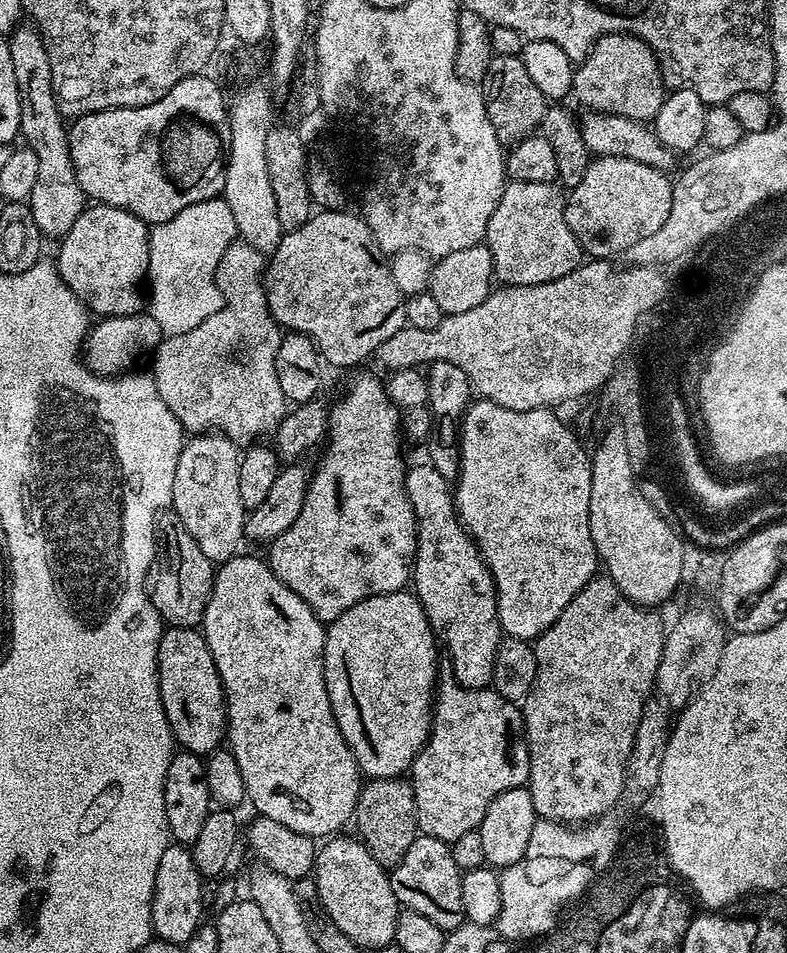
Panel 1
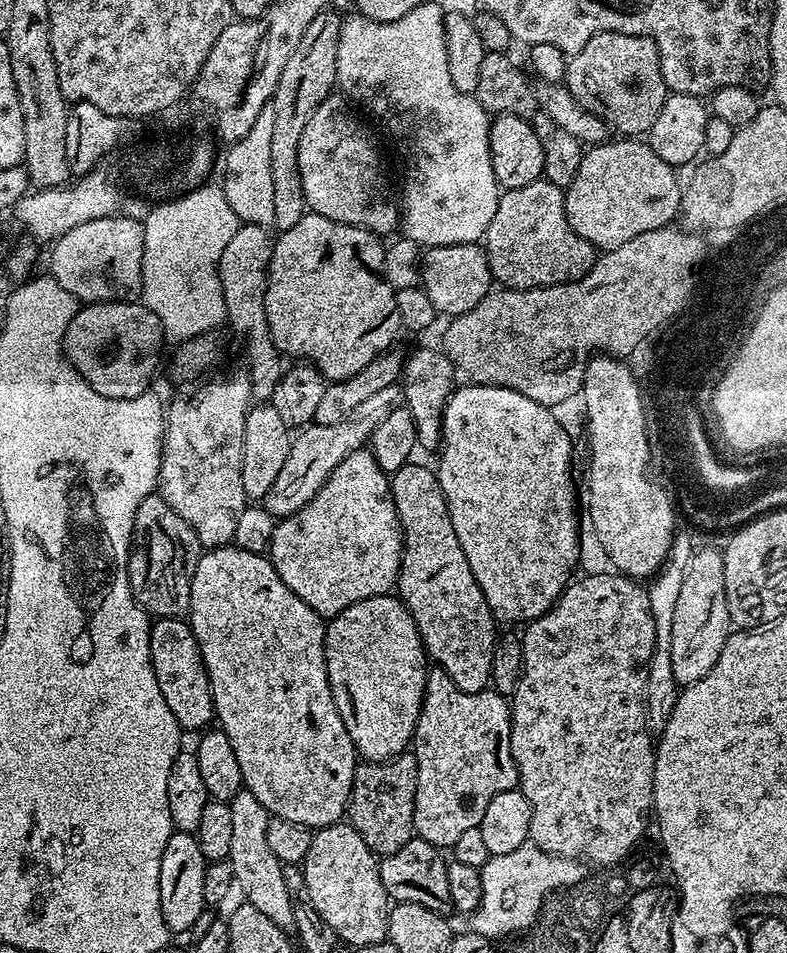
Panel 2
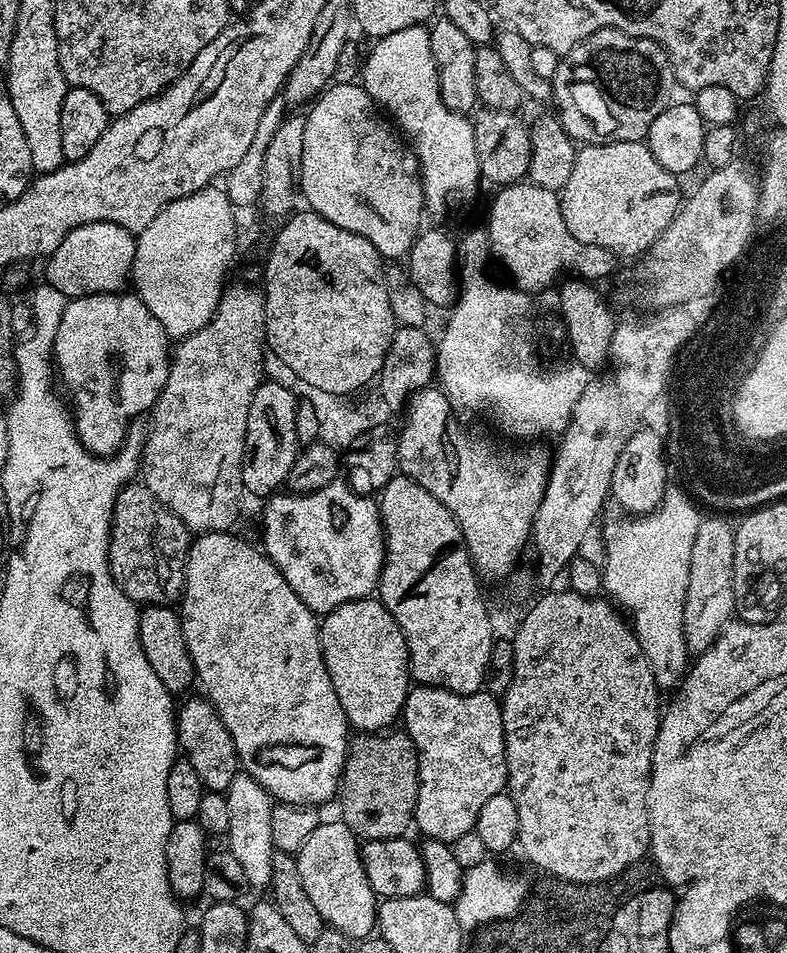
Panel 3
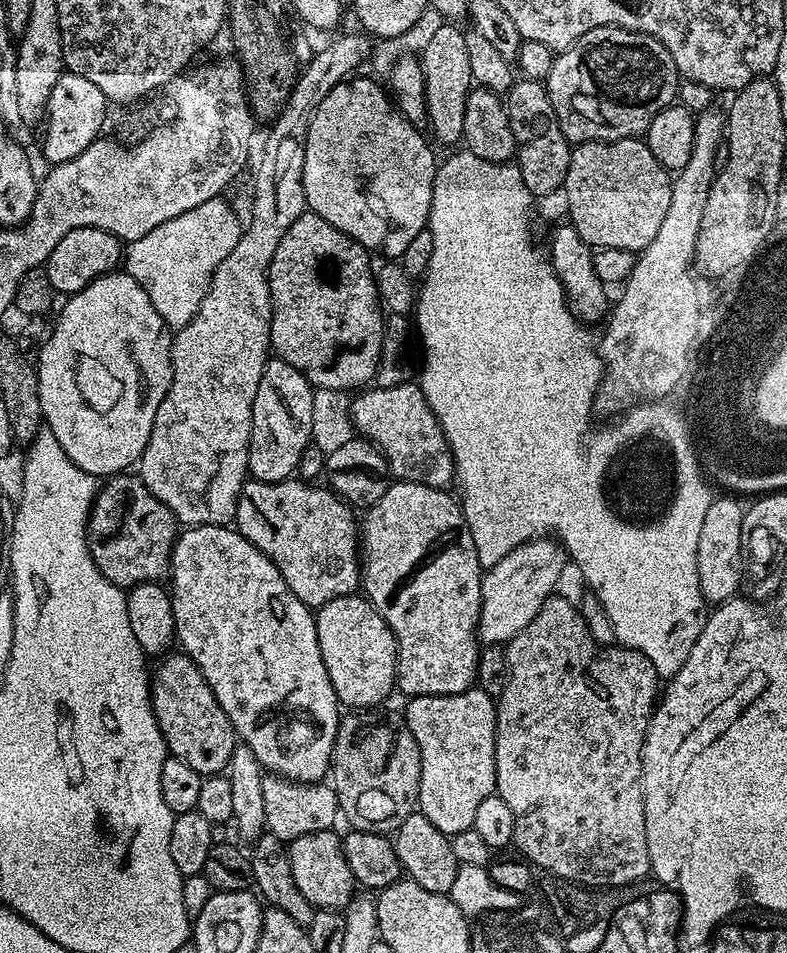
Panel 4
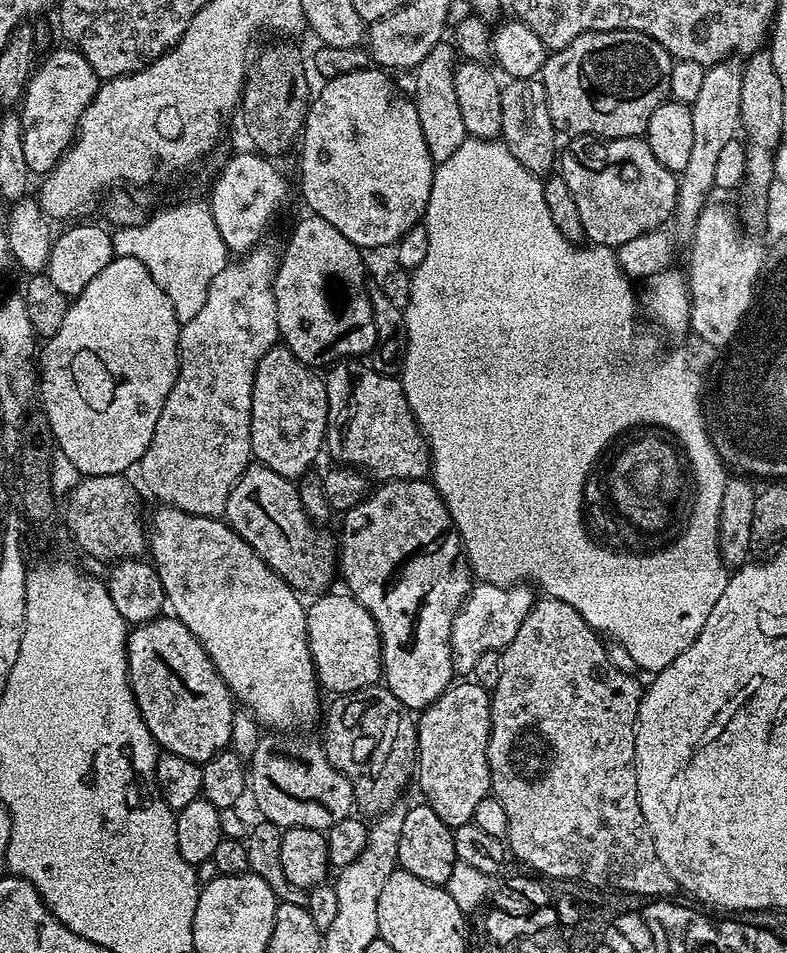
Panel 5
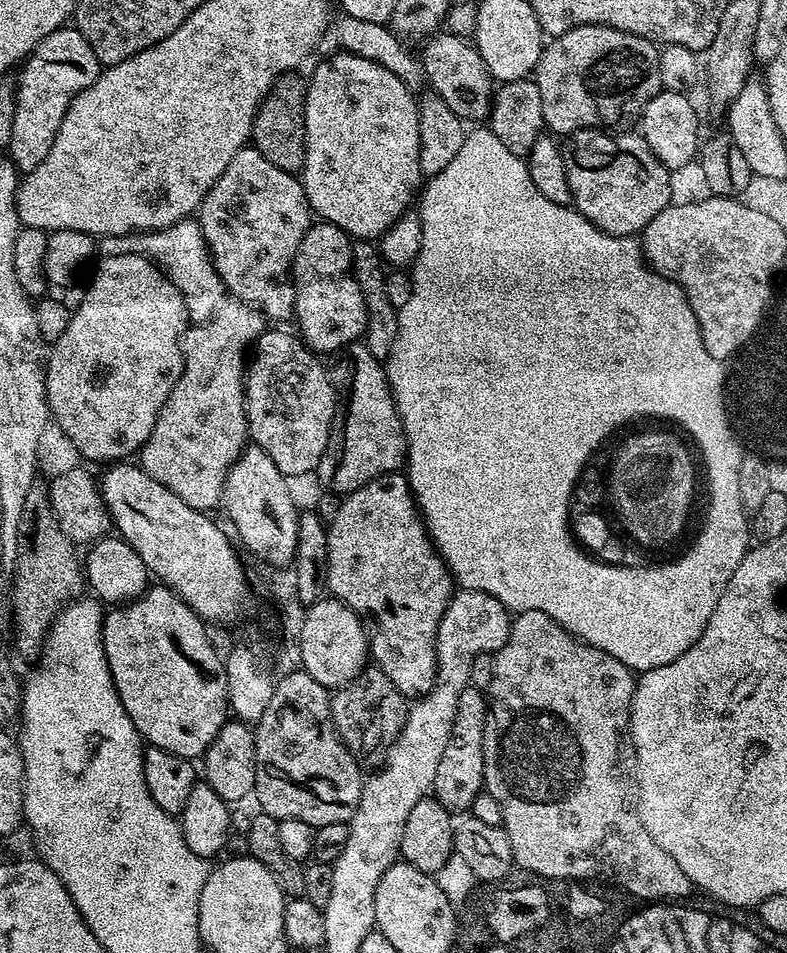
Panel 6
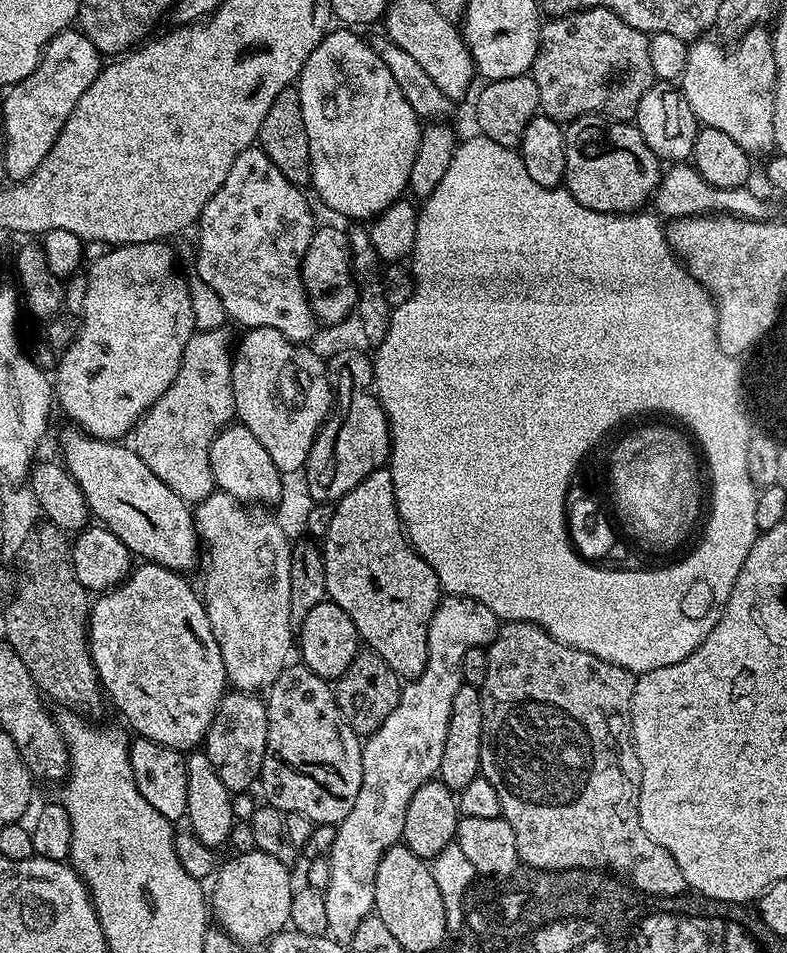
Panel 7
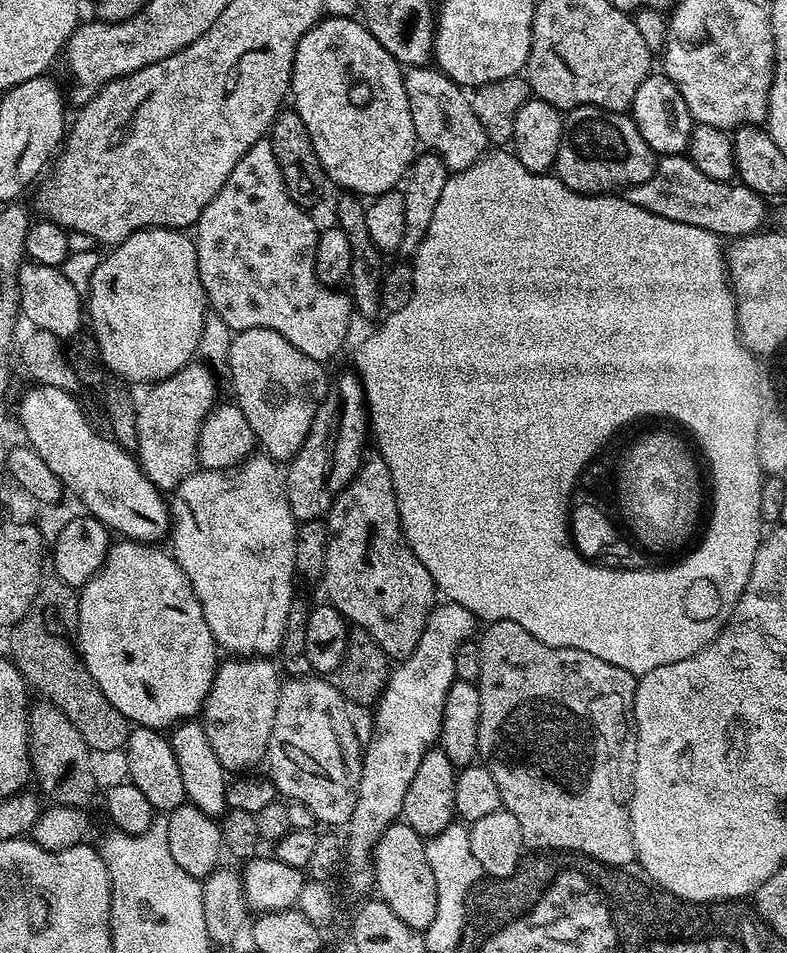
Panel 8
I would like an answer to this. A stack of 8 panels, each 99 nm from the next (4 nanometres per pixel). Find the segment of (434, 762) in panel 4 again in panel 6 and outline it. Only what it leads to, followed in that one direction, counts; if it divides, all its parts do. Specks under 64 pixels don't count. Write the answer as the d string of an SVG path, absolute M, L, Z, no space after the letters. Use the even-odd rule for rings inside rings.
M469 686L460 696L458 714L452 723L450 742L442 750L438 774L434 774L434 799L453 814L464 814L471 809L474 798L484 788L484 724L488 720L488 701L481 689Z

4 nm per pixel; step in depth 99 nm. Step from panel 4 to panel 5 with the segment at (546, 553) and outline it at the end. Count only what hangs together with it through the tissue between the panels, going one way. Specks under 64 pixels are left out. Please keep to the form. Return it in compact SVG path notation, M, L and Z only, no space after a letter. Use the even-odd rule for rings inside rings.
M473 583L472 591L464 600L452 623L450 646L452 647L453 673L471 674L474 662L483 652L500 652L518 634L518 626L526 618L534 603L533 589L528 586L503 588L497 584Z

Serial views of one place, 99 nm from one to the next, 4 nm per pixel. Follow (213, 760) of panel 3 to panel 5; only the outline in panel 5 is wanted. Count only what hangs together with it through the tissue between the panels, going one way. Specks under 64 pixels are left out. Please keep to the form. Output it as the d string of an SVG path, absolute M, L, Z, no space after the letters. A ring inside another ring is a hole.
M161 614L155 620L137 624L129 631L128 681L138 702L142 722L146 722L150 734L163 751L182 754L182 758L190 758L202 766L231 745L230 730L234 711L232 692L226 682L222 682L206 650L202 650L202 642L198 642L198 638L194 638L194 634L190 634L190 630L186 630L186 626L182 626L175 616Z

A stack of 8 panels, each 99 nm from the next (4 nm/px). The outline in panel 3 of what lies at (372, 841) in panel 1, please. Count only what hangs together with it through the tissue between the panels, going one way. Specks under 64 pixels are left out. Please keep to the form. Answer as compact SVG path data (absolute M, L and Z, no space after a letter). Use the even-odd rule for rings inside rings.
M385 730L353 735L348 757L344 759L344 772L340 776L339 815L361 841L404 836L407 828L411 829L414 824L419 785L420 759L407 732Z

